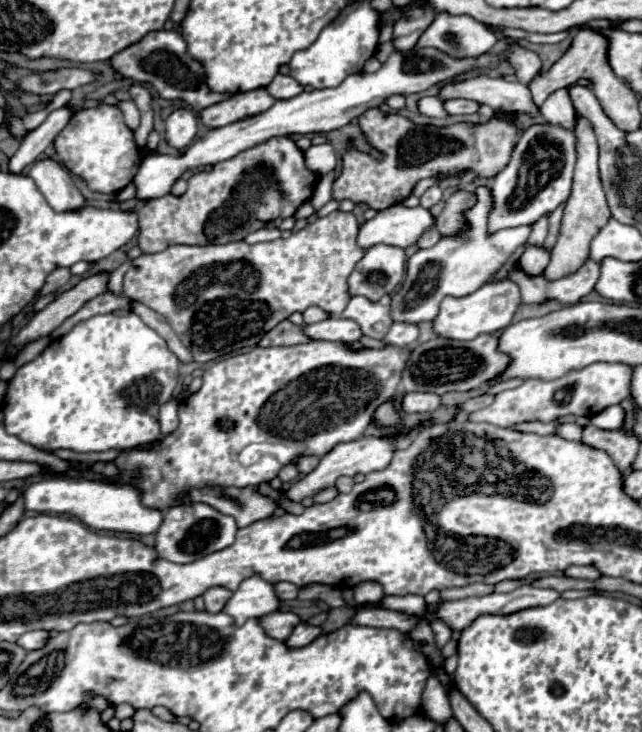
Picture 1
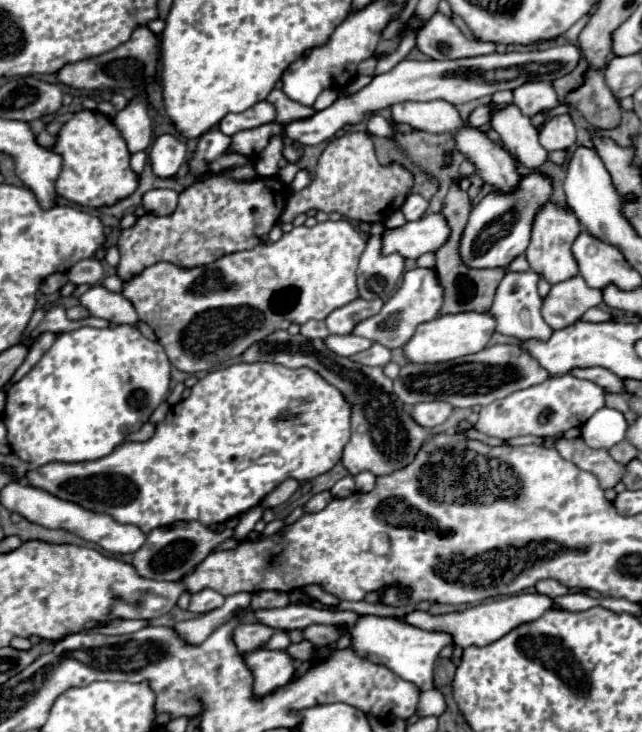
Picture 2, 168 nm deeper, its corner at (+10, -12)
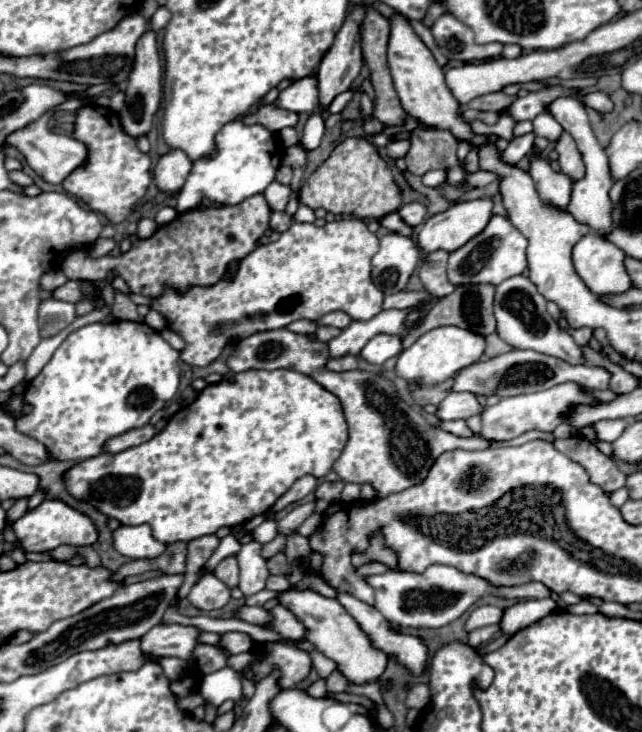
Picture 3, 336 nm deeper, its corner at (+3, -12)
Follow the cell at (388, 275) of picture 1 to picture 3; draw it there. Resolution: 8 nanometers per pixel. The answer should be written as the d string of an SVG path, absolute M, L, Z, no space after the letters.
M385 234L377 254L371 258L371 280L385 294L405 290L409 276L419 262L419 248L413 238L401 234Z

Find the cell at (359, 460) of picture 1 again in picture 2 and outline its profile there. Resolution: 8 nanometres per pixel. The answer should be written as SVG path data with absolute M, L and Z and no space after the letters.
M360 472L360 474L354 476L354 482L356 482L356 490L358 492L370 492L374 488L376 476L370 474L370 472Z

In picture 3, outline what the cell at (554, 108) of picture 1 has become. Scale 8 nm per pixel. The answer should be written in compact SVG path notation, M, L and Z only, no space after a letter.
M563 132L555 144L555 150L559 152L559 164L561 172L567 174L571 180L577 180L583 176L583 162L577 150L575 140L571 140L569 132Z

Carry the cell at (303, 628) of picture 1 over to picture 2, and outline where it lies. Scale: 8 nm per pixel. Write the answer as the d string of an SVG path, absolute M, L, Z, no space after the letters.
M256 650L248 654L240 654L244 664L252 670L254 676L254 694L266 696L272 690L284 686L292 674L292 658L284 650Z

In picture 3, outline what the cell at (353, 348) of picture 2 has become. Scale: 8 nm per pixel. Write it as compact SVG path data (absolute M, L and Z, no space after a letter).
M375 336L363 346L361 358L365 358L371 364L383 364L387 358L397 356L399 352L401 340L397 336Z

